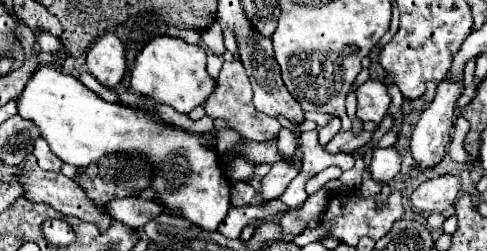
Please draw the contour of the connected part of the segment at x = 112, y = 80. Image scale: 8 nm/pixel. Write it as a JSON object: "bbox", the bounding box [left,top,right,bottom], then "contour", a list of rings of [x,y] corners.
{"bbox":[86,34,126,88],"contour":[[[106,34],[96,40],[96,44],[86,54],[86,66],[104,88],[114,88],[122,80],[126,58],[124,46],[116,34]]]}

